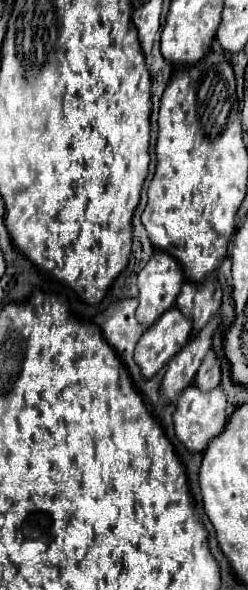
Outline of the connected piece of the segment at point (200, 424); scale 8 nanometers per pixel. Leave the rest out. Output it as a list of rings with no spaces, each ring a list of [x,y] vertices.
[[[187,387],[179,397],[173,421],[175,421],[175,435],[187,447],[187,451],[203,453],[205,447],[211,443],[211,439],[221,435],[221,431],[227,425],[227,397],[219,387],[207,393],[199,391],[197,387]]]

